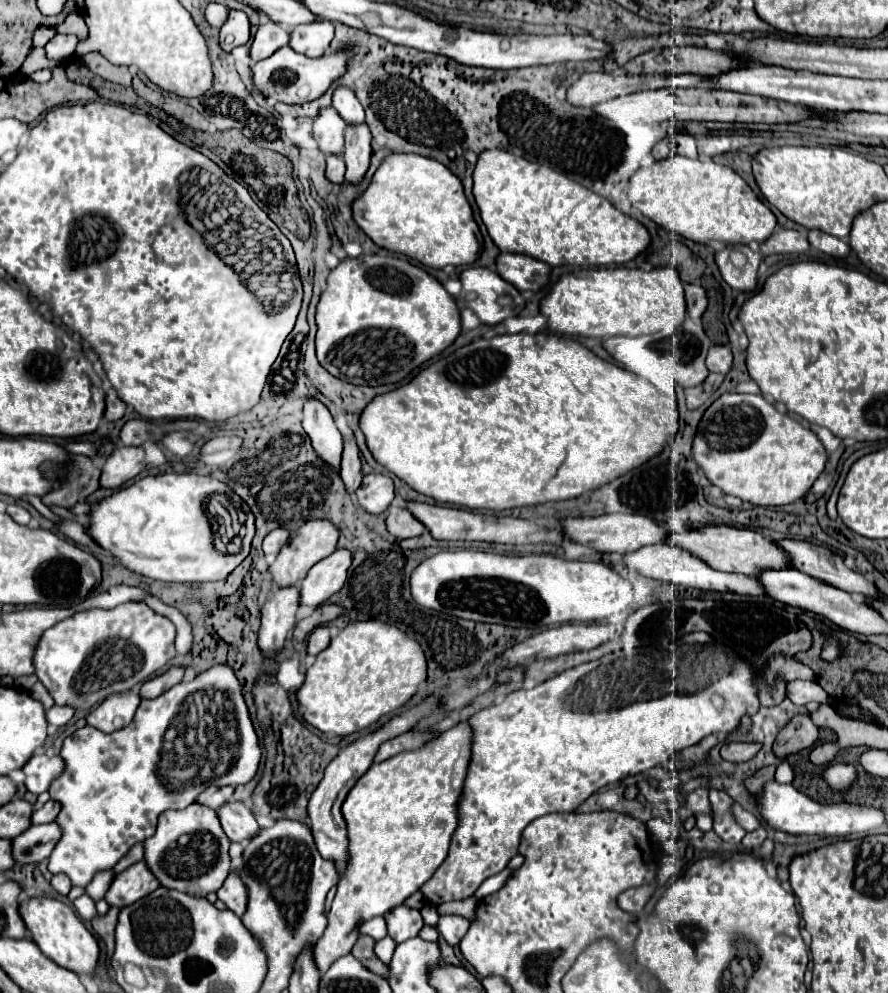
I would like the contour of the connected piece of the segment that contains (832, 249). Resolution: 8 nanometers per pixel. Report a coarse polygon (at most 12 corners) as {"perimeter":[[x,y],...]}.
{"perimeter":[[809,230],[809,244],[829,256],[845,258],[847,240]]}

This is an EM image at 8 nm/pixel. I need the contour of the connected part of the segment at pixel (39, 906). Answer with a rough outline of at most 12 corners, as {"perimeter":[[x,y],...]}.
{"perimeter":[[31,898],[19,912],[49,960],[95,974],[99,942],[67,904]]}

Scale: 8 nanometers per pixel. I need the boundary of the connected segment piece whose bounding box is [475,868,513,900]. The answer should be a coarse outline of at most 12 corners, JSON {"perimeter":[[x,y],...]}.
{"perimeter":[[505,868],[497,876],[491,876],[475,892],[481,900],[497,892],[513,870]]}

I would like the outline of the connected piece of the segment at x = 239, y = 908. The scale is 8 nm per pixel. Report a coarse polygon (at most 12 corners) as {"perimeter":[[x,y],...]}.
{"perimeter":[[227,876],[217,898],[227,910],[243,916],[247,888],[239,876]]}

